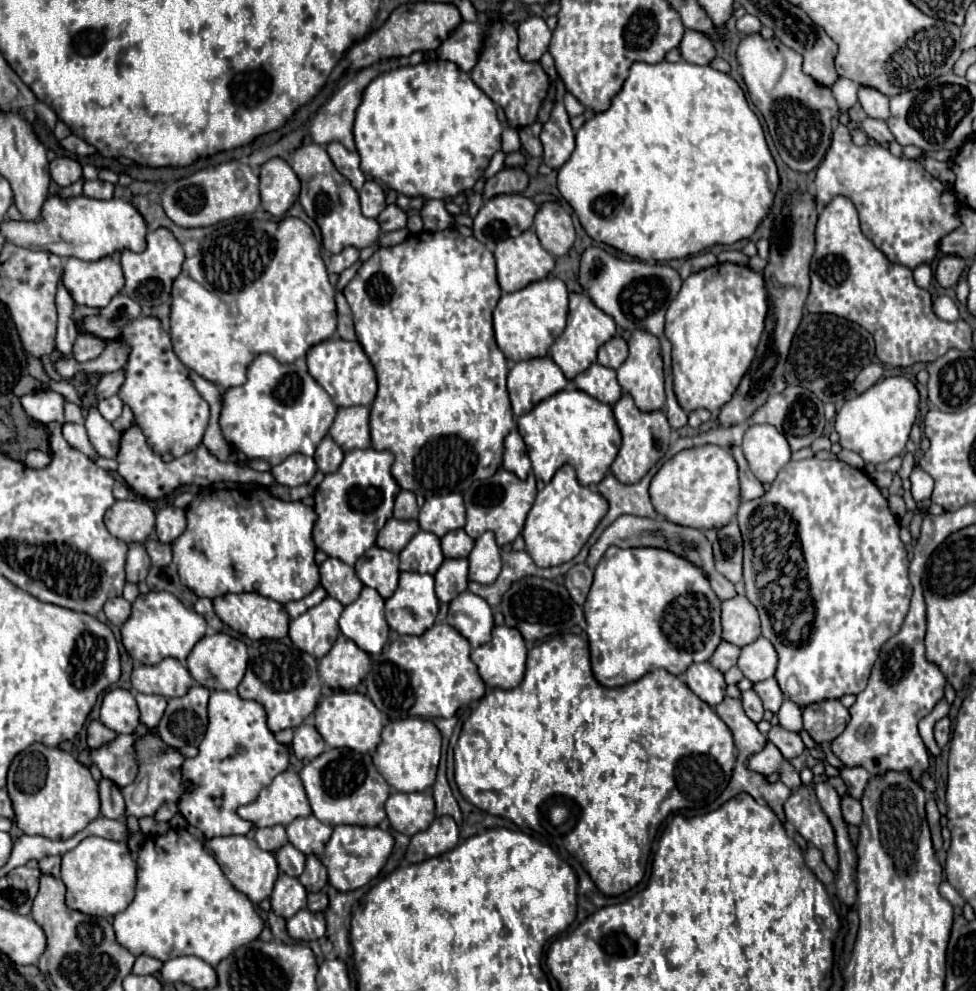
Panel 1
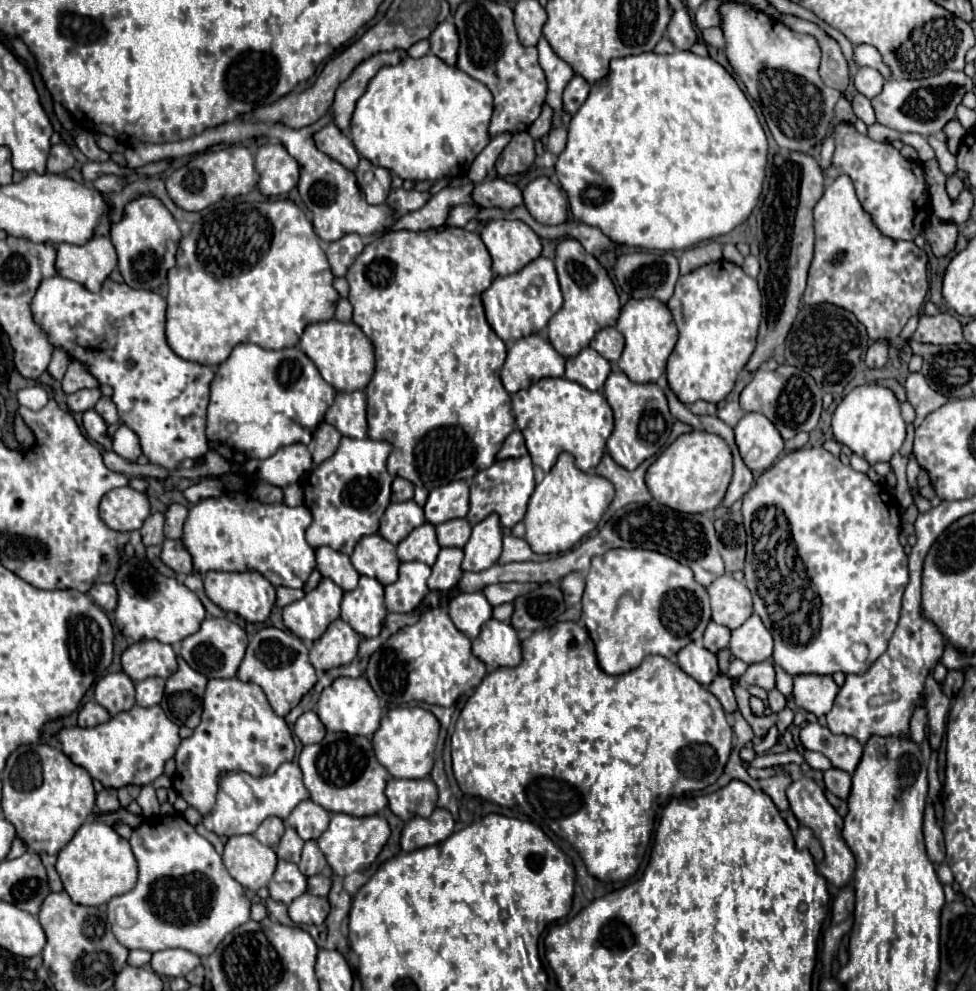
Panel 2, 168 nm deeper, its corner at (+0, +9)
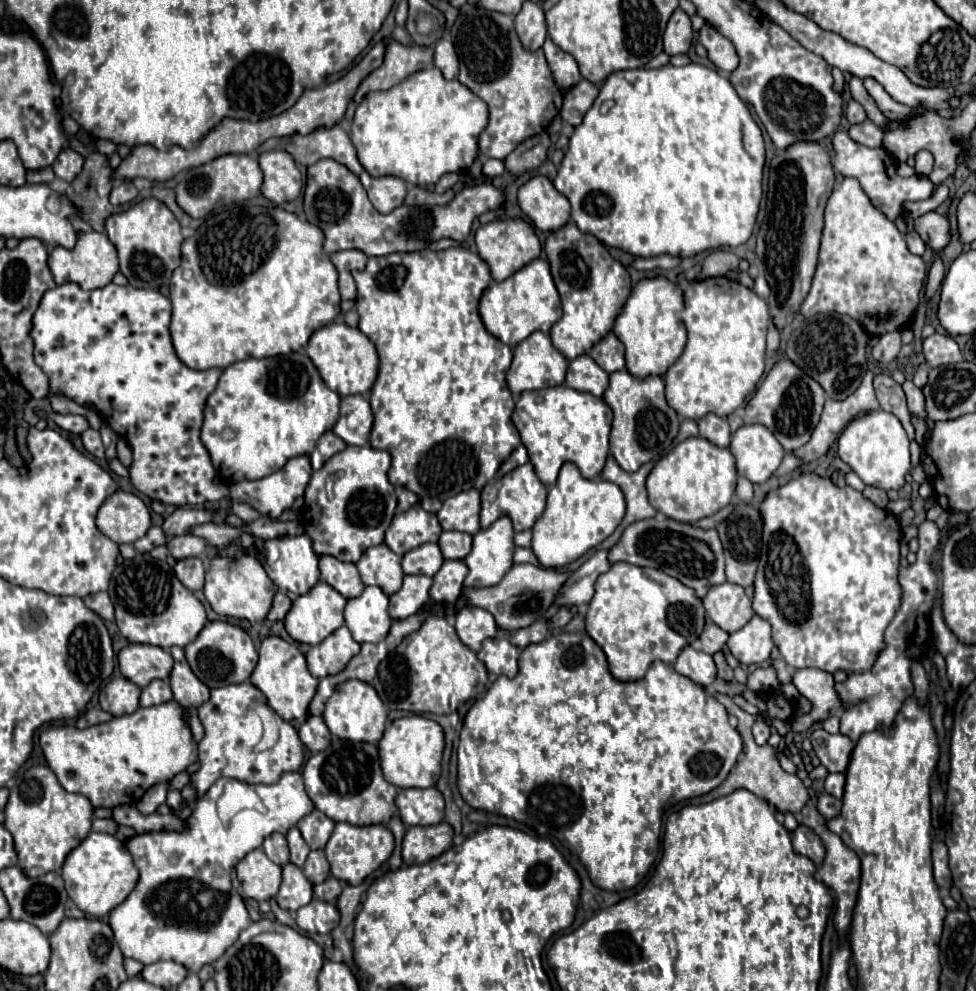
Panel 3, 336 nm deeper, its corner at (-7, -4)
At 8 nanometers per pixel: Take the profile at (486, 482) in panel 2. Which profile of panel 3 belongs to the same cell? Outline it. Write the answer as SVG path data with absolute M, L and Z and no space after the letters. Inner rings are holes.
M527 462L527 464L519 466L519 468L515 468L513 472L509 472L507 476L491 480L481 490L481 528L489 528L497 518L509 516L513 520L515 532L527 530L543 514L543 510L545 510L545 498L547 498L545 484L541 484L541 480L537 478L537 474L533 470L533 464ZM497 484L501 484L499 490L497 490Z

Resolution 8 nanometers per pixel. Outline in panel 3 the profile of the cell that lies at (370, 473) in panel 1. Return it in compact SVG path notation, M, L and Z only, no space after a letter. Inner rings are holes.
M347 446L343 452L331 456L321 470L313 472L305 490L301 522L313 540L317 556L329 554L341 562L357 562L369 546L383 542L397 506L395 488L387 480L389 466L389 452L375 450L371 446ZM329 474L335 476L334 481L327 479ZM327 484L332 491L329 496Z

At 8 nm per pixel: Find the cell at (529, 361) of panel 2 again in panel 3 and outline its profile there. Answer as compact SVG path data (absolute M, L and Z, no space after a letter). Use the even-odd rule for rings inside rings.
M533 332L523 342L519 342L513 350L513 364L507 370L507 384L513 394L521 394L523 390L535 390L535 388L549 388L559 386L565 382L567 372L567 358L551 344L549 334Z

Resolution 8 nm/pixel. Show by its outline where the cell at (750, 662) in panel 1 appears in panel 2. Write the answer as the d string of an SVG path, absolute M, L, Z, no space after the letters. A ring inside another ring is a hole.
M752 615L742 627L732 631L730 651L736 659L742 659L748 665L762 663L772 657L774 651L772 635L758 615Z

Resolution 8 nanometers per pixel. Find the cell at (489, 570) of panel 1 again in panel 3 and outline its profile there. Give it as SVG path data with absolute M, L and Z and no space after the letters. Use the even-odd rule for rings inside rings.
M507 516L495 520L489 528L481 528L473 536L473 548L465 558L469 574L465 586L487 588L501 582L507 570L513 566L513 524Z

